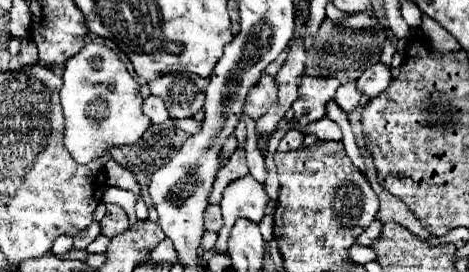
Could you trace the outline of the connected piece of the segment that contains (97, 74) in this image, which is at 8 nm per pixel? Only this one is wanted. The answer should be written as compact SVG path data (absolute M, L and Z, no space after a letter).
M85 44L79 54L65 62L63 72L63 88L61 88L61 104L65 112L65 146L71 152L77 164L89 164L101 156L105 156L113 146L131 146L137 144L143 132L149 128L149 118L141 112L143 96L137 80L127 72L125 64L119 56L107 48L105 44Z

